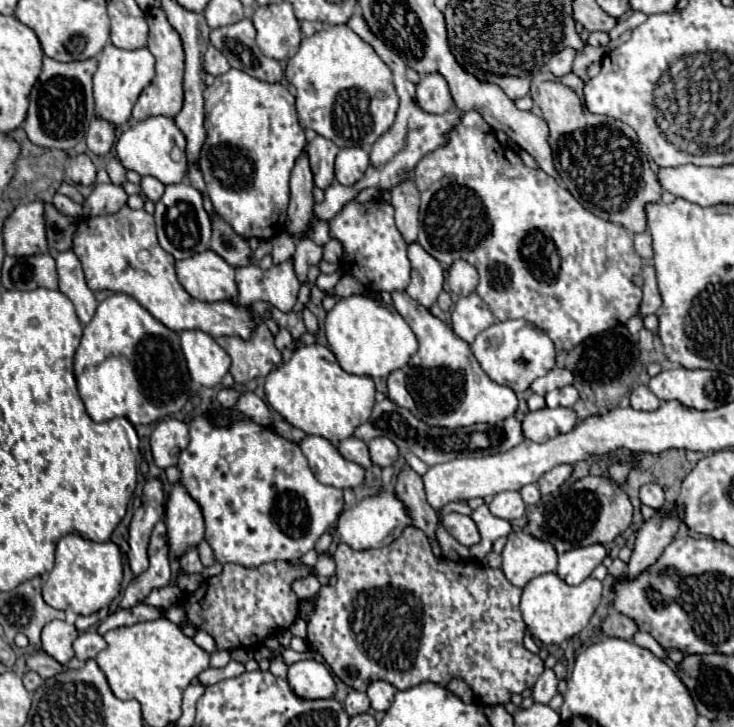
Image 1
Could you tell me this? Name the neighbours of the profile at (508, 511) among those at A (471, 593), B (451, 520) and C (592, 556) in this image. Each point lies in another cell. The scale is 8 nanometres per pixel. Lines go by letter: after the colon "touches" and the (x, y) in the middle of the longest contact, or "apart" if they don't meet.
A: apart
B: apart
C: apart

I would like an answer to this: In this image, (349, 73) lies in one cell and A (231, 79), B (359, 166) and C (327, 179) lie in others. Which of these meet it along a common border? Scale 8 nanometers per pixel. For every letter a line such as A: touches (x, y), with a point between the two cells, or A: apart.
A: touches (295, 107)
B: touches (355, 146)
C: touches (327, 139)

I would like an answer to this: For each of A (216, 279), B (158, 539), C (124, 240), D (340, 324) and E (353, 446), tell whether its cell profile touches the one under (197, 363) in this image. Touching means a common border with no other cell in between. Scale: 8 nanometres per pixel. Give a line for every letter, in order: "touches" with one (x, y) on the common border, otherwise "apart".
A: apart
B: apart
C: touches (202, 331)
D: apart
E: apart

